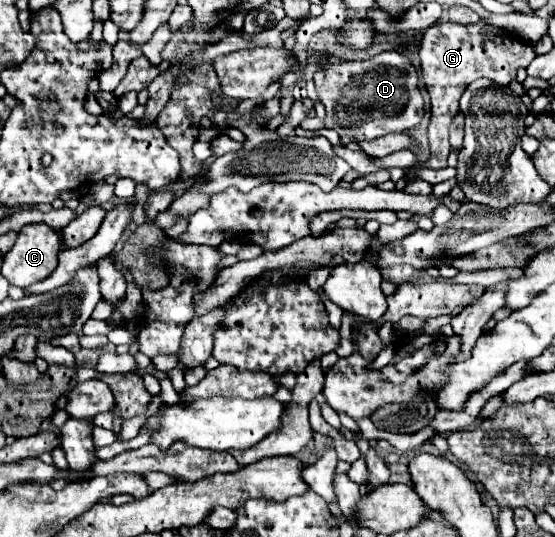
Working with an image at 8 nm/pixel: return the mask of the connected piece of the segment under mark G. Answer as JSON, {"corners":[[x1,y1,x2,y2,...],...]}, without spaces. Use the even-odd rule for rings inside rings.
{"corners":[[439,24,439,26,435,26,435,34,425,34,421,40,421,46,419,46,421,78,431,96,429,146,433,147,431,148,432,156,428,161,418,163,410,169,407,184,417,177,415,172,423,168,447,168,447,156,451,150,447,128,449,128,453,116,459,112,461,94,473,80,489,78,495,84,507,88,511,84,511,80,517,76,517,70,527,68,529,62,535,58,535,48,529,42,521,40,519,36,513,36,511,32,505,32,501,28,487,24,487,34,465,34,465,32,473,32,469,28,473,28,473,26]]}

